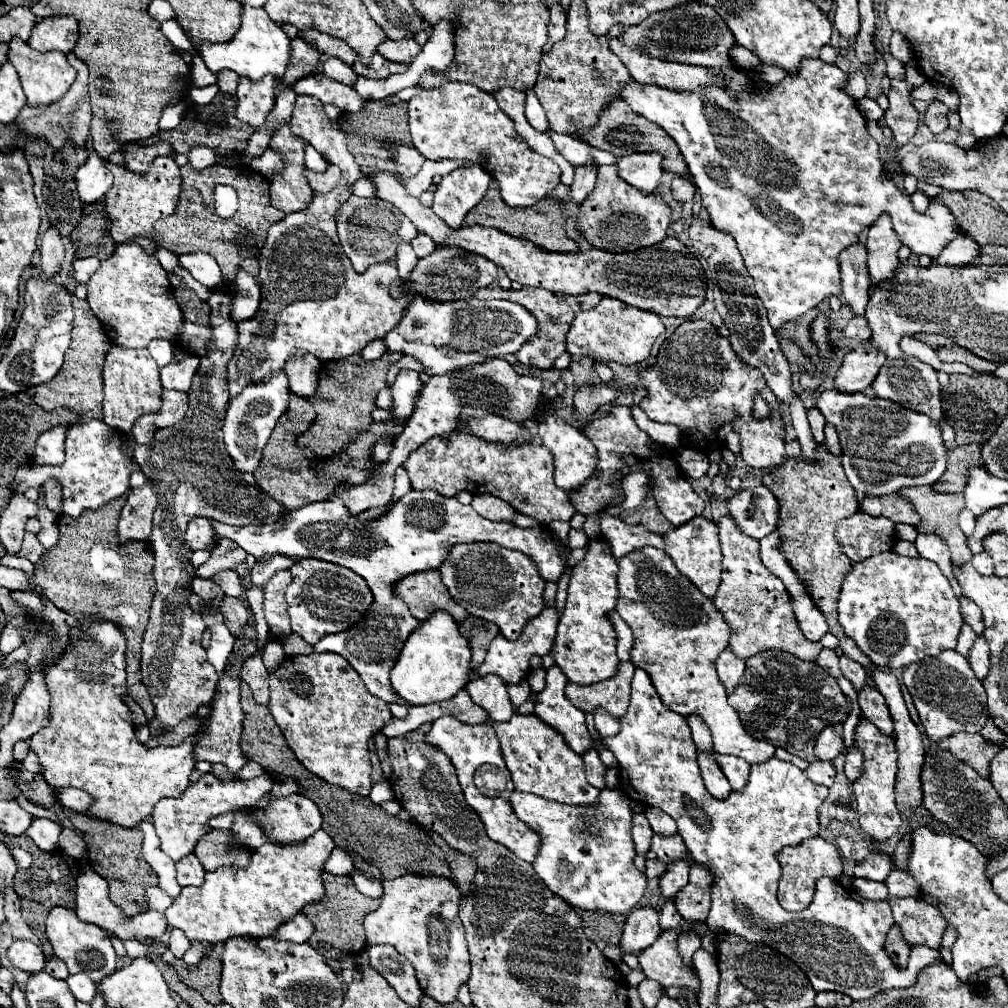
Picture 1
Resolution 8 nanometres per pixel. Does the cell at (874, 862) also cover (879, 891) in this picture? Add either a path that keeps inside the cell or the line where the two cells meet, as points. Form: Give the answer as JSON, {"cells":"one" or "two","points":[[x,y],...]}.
{"cells":"two","points":[[854,877],[862,877],[863,879],[875,880],[880,882],[884,881]]}

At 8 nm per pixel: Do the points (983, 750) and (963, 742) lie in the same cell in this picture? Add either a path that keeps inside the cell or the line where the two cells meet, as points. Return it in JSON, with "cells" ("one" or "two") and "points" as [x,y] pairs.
{"cells":"one","points":[[972,748]]}

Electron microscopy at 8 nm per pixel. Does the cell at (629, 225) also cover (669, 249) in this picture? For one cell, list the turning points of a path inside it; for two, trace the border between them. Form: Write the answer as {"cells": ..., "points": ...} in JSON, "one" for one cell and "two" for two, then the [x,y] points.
{"cells":"two","points":[[594,248],[607,250],[611,253],[631,252],[660,243],[666,239],[668,234]]}

